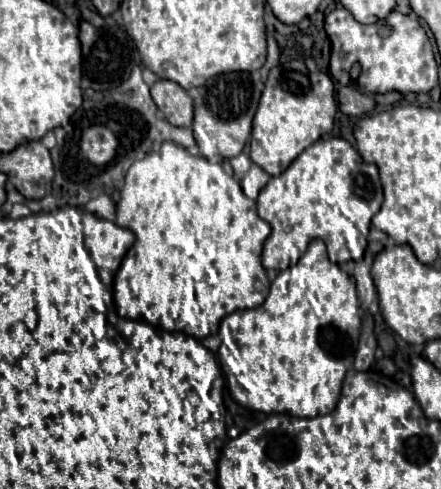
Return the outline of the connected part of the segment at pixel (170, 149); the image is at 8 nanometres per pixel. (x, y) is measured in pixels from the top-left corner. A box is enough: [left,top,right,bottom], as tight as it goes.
[114,142,270,340]

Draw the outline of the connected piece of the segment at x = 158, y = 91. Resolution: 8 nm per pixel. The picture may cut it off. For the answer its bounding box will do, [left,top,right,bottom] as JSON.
[152,80,192,126]

